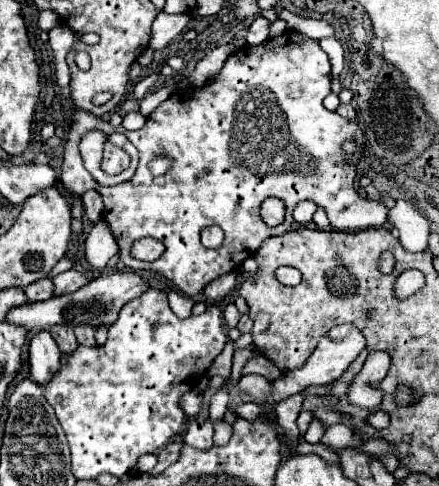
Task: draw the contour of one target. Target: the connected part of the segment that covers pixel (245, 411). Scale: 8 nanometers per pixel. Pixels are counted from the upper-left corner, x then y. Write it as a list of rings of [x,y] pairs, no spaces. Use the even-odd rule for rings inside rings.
[[[239,404],[237,410],[235,410],[235,414],[241,416],[241,418],[251,420],[251,418],[257,418],[257,414],[259,414],[259,406],[257,406],[257,404]]]

